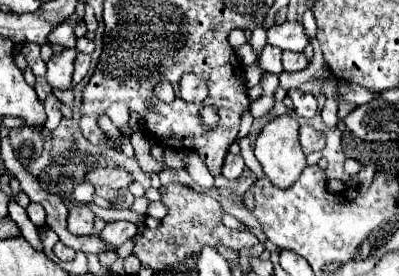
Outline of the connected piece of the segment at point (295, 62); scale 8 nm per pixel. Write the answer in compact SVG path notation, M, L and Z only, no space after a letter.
M284 50L282 52L282 64L284 64L286 72L298 72L298 70L304 70L308 66L308 58L304 52Z

